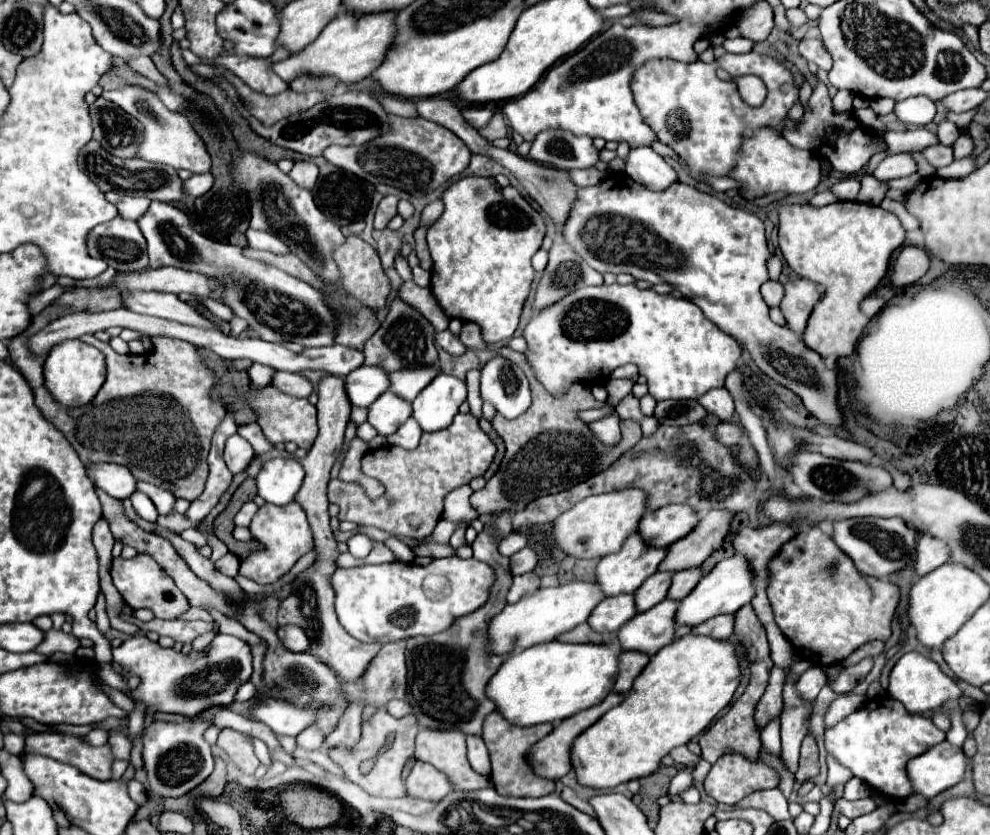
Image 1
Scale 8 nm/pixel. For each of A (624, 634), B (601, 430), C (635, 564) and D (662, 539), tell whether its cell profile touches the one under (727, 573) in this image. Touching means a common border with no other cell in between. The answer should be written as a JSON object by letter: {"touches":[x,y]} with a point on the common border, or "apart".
{"A":{"touches":[676,612]},"B":"apart","C":"apart","D":"apart"}

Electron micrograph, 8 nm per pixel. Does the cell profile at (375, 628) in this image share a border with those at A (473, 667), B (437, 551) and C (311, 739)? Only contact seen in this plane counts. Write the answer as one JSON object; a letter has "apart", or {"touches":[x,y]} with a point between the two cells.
{"A":{"touches":[467,613]},"B":{"touches":[445,557]},"C":"apart"}

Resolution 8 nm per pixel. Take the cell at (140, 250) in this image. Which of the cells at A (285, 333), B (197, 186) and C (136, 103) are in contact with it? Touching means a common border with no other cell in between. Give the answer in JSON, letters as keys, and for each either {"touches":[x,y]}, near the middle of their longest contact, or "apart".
{"A":{"touches":[146,242]},"B":"apart","C":"apart"}

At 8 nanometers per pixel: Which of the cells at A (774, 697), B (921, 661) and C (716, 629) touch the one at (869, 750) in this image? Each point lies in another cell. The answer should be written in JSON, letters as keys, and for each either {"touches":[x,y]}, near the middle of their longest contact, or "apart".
{"A":"apart","B":{"touches":[904,706]},"C":"apart"}

